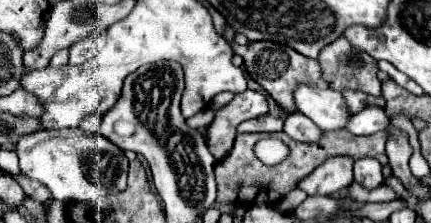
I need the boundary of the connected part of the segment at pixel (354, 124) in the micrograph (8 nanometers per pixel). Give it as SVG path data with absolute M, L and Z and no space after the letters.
M366 106L362 112L358 112L350 118L346 130L350 130L352 134L370 136L380 130L386 130L388 124L390 124L390 120L382 106Z

